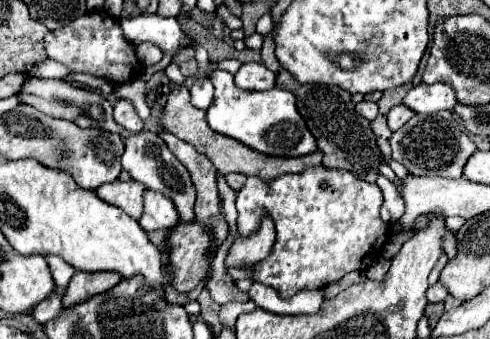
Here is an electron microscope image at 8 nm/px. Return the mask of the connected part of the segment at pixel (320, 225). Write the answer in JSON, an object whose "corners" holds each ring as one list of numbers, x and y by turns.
{"corners":[[306,169,298,175,278,177,270,185,248,177,236,199,240,233,250,235,266,211,274,219,278,235,272,255,252,267,254,281,290,297,298,289,326,287,350,271,366,271,388,239,388,225,380,221,380,205,378,185,338,169]]}

